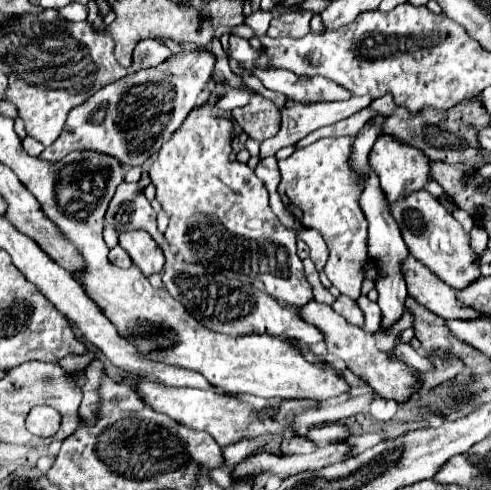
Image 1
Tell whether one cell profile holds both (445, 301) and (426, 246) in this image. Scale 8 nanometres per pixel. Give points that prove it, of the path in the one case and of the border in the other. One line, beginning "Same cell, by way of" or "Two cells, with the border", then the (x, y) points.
Two cells, with the border (409, 254), (415, 257), (416, 260), (421, 261), (441, 281), (454, 287), (456, 290)

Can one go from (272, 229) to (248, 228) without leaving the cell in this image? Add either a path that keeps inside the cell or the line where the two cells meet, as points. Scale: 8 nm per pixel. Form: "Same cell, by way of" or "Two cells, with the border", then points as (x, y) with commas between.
Same cell, by way of (258, 233)

